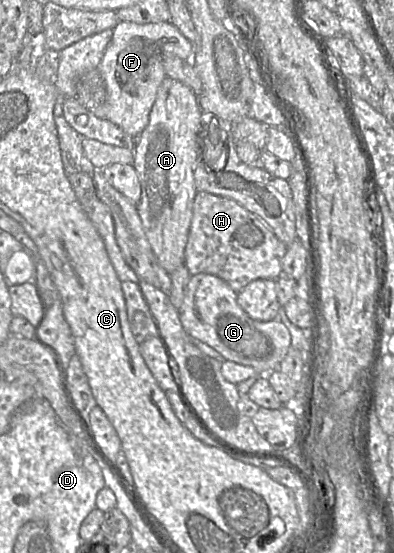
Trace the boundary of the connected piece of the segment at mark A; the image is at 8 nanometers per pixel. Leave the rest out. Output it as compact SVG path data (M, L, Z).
M166 77L158 88L148 124L137 138L134 147L132 165L137 172L141 186L141 196L136 209L158 265L169 275L185 261L185 246L188 241L193 201L197 193L194 184L194 167L198 156L201 115L202 110L197 95L192 89L180 81Z

